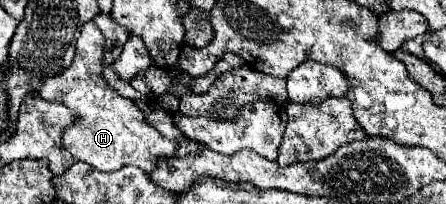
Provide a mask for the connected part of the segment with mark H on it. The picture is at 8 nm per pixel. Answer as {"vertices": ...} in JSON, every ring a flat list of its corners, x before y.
{"vertices":[[86,22,82,26,78,46,76,46,76,56,70,68,62,70,56,76,42,78,42,86,38,90,38,94,44,100,60,102,78,114,78,118,62,132,62,144,72,154,72,158,80,162,88,162,104,172,112,172,126,164,132,164,148,174,152,172,160,156,170,158,170,156,198,154,200,150,198,142,192,140,172,142,164,138,158,130,154,130,144,120,142,112,136,108,132,100,122,98,118,92,108,88,106,80,102,78,102,46,104,46,104,38,100,36,98,28,92,22]]}

